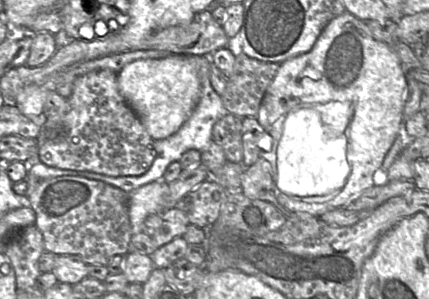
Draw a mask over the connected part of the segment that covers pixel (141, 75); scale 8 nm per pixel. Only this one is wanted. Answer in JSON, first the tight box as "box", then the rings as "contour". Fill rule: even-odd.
{"box":[118,54,201,140],"contour":[[[172,54],[160,59],[139,59],[118,73],[119,88],[131,109],[153,140],[176,133],[190,118],[201,94],[194,55]]]}

